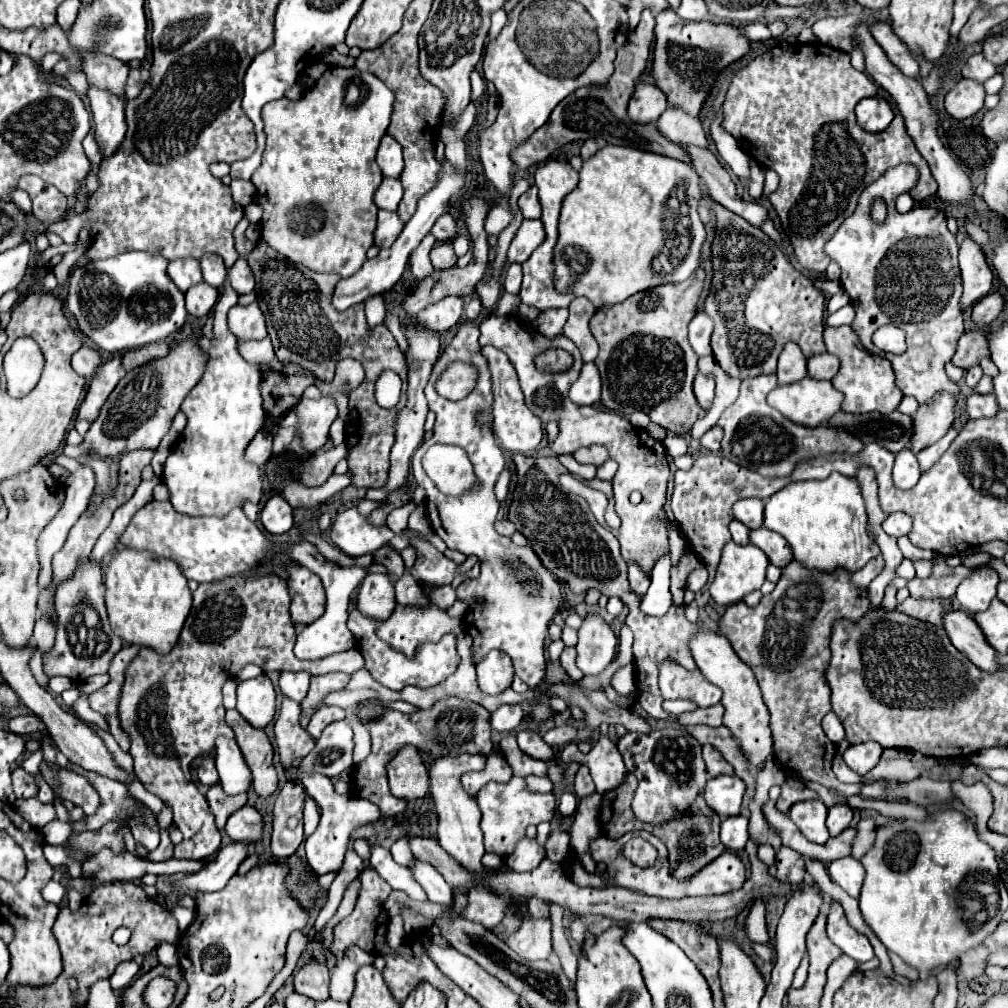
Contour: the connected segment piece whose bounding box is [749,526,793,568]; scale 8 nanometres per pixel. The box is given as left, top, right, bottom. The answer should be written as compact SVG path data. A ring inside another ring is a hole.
M761 526L757 530L751 530L749 532L749 542L753 546L761 548L767 554L767 558L773 566L785 568L793 560L793 554L791 554L791 548L789 548L787 540L781 534L767 530L765 526Z

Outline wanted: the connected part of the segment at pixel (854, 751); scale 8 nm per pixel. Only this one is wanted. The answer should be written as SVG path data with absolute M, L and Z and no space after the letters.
M861 742L861 744L849 746L843 752L843 760L845 760L845 764L853 772L857 772L859 776L863 776L863 774L871 772L877 766L881 752L883 752L883 748L877 742Z

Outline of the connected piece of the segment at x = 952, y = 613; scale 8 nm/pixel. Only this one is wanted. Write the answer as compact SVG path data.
M949 610L943 614L943 628L953 642L953 646L965 654L975 666L985 672L995 672L999 666L995 662L995 650L985 640L977 622L963 610Z

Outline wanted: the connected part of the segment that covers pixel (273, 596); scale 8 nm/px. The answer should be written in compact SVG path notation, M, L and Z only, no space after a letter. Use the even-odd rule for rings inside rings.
M267 574L267 576L261 576L261 578L245 578L245 576L231 576L227 580L217 580L217 582L209 582L209 584L199 584L199 588L193 592L193 608L191 608L191 614L181 630L181 636L179 636L179 642L175 644L175 648L167 654L167 656L161 656L157 652L153 652L151 648L143 648L139 650L137 658L131 660L131 664L127 666L125 670L125 682L123 682L123 688L121 688L121 696L119 696L119 722L121 722L121 728L123 732L127 732L127 736L131 736L131 750L129 754L133 756L133 762L135 762L135 772L137 776L141 778L143 786L151 788L151 792L157 792L157 796L165 802L171 804L173 808L173 820L177 824L177 828L183 832L183 842L179 846L175 846L175 858L187 858L187 860L201 860L201 858L211 858L219 846L221 846L221 834L219 830L215 828L215 820L211 816L211 810L209 810L209 804L205 800L205 796L201 794L201 790L194 783L190 766L191 762L201 756L201 754L209 754L213 752L215 748L215 740L219 736L227 736L227 738L233 738L233 730L225 724L225 708L223 708L223 694L221 694L221 688L227 680L233 680L237 676L237 672L241 668L245 668L247 664L257 664L259 668L263 668L263 672L283 672L283 670L293 670L293 672L299 672L299 670L305 670L309 672L311 676L319 676L319 674L329 674L329 672L347 672L347 674L353 674L357 672L359 668L363 668L363 656L359 650L347 650L347 652L339 652L339 654L333 654L333 656L327 656L323 660L317 660L317 662L307 662L307 660L299 660L293 656L293 644L295 644L295 624L291 620L291 614L289 614L289 606L291 606L291 594L287 594L287 582L283 578L279 578L277 574ZM159 692L161 692L161 702L163 702L163 714L159 714Z

